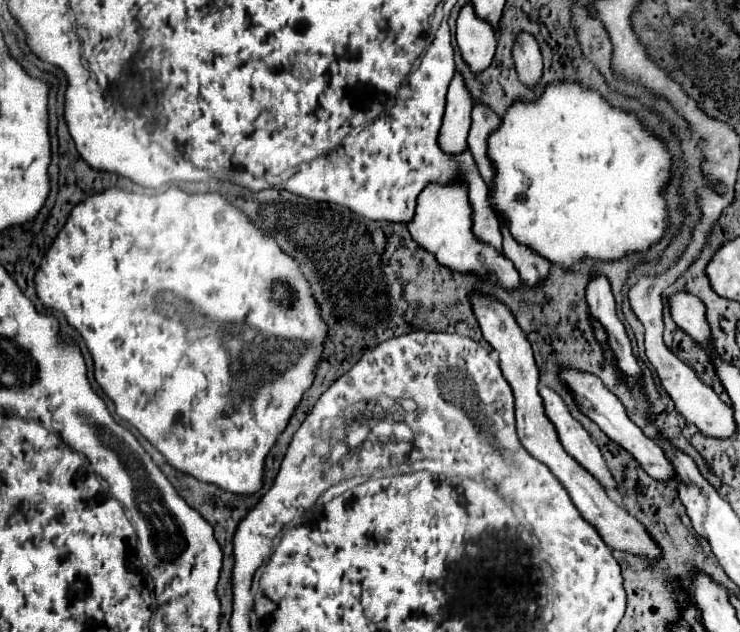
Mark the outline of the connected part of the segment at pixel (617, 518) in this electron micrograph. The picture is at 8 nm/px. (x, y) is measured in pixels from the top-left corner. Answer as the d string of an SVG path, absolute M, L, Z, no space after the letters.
M473 295L471 297L473 303L473 311L477 315L479 327L483 331L485 341L491 343L493 349L499 351L499 359L501 359L501 371L505 375L505 379L509 381L513 393L515 393L515 417L517 417L517 433L519 439L523 443L523 447L541 463L545 463L549 467L549 471L553 471L553 475L557 475L557 479L563 483L565 491L569 493L571 501L575 503L575 507L579 509L581 517L591 523L599 537L605 541L605 545L609 549L617 549L617 551L627 551L627 553L641 553L649 559L657 559L659 557L659 547L655 545L655 541L647 535L645 527L641 527L641 523L631 517L615 499L611 499L607 495L607 491L603 489L603 485L589 473L585 471L575 459L571 459L565 449L559 443L557 431L551 425L551 421L545 417L543 413L543 401L537 393L537 381L539 381L539 371L533 359L533 351L529 341L525 339L523 331L517 327L513 315L509 315L509 309L497 301Z

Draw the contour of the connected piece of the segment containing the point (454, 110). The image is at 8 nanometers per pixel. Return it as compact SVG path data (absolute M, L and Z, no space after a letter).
M455 71L455 77L447 93L447 109L443 117L443 127L439 135L441 149L447 153L461 153L467 149L467 133L471 127L471 93L463 81L461 71Z

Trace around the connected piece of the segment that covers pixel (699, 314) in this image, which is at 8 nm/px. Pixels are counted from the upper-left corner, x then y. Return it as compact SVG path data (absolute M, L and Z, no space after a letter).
M677 293L671 297L671 317L675 323L683 327L701 347L711 351L711 335L709 325L705 321L703 303L689 293Z

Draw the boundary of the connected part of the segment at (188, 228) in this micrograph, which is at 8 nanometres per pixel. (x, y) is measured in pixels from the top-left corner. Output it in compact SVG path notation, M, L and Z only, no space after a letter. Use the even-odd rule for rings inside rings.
M171 187L159 195L137 195L125 189L107 189L103 193L91 195L85 203L79 203L71 211L71 217L53 241L51 249L45 255L45 261L35 275L35 289L43 307L51 311L61 311L67 317L69 325L73 325L81 333L93 355L95 379L107 393L107 397L115 403L117 415L139 429L139 433L147 437L177 471L185 471L199 481L213 483L235 495L253 495L263 487L263 461L269 449L275 445L279 433L285 429L303 393L311 387L313 371L317 367L317 359L321 357L321 343L327 337L327 325L323 323L317 305L309 295L309 283L297 271L295 261L277 247L273 237L257 231L239 209L235 209L231 203L225 201L225 197L217 193L191 195L177 187ZM275 295L283 295L283 299L289 299L291 295L291 301L279 301L275 299ZM219 321L239 321L241 331L233 329L231 325L227 325L227 329L221 329Z

